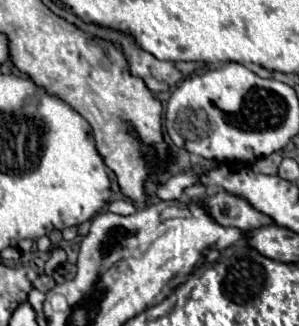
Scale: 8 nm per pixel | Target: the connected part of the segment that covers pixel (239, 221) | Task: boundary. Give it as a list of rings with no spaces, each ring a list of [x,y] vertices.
[[[224,189],[214,195],[206,195],[200,201],[208,209],[208,213],[212,213],[216,221],[220,221],[220,225],[238,227],[244,233],[274,223],[268,215],[256,211],[244,197],[236,197]]]

